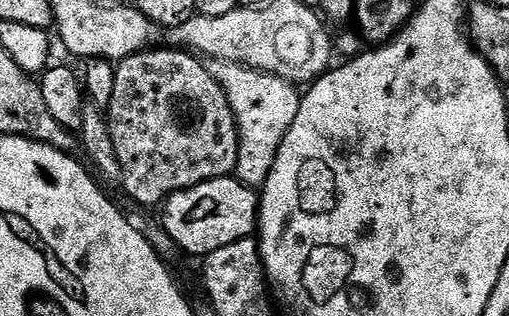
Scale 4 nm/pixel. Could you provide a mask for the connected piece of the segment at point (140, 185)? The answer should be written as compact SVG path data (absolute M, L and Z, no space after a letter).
M173 47L164 48L157 49L154 53L151 53L152 51L133 53L119 62L116 66L115 92L111 95L111 103L107 110L111 143L115 145L115 155L119 157L121 168L120 188L125 188L125 193L131 200L138 201L141 205L154 205L154 207L160 206L165 198L175 191L190 189L216 177L230 176L237 168L237 120L231 111L231 103L227 103L224 84L214 74L204 71L202 62L192 52L178 51Z

